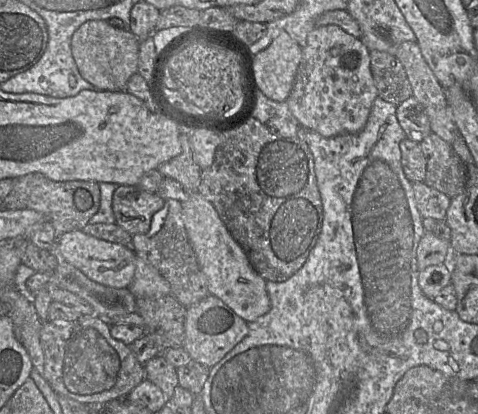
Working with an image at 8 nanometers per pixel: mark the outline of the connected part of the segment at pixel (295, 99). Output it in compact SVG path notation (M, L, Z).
M337 25L316 27L307 36L296 78L286 102L297 124L324 137L361 132L378 91L371 73L370 50Z

